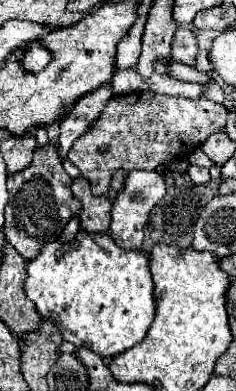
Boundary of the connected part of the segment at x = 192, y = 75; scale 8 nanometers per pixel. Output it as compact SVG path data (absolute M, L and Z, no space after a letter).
M170 63L170 77L178 81L188 81L188 83L208 83L210 77L206 73L200 73L196 67L184 65L184 63Z

